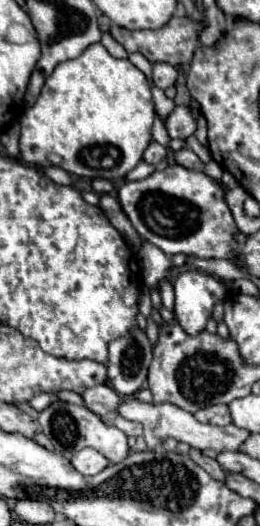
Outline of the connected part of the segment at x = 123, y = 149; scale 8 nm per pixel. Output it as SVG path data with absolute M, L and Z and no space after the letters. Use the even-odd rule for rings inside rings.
M93 43L91 47L87 47L87 51L85 51L81 57L69 59L67 63L59 63L59 67L55 67L55 71L51 73L51 79L47 79L47 83L45 83L45 87L43 87L39 99L35 101L35 105L33 105L31 109L27 109L27 111L21 115L21 119L19 119L19 125L21 125L21 155L23 155L23 161L29 163L29 165L47 165L47 163L49 163L49 161L47 161L47 155L55 153L55 155L59 155L59 157L63 159L63 161L61 161L61 167L63 167L65 171L69 171L69 173L75 173L75 175L81 175L81 177L91 177L91 179L95 179L95 177L107 177L109 181L113 181L113 179L123 179L123 177L143 159L143 151L145 151L147 145L151 143L153 119L155 119L155 103L153 103L153 97L151 97L151 87L149 87L147 77L145 77L129 59L111 57L111 55L107 53L107 49L105 49L101 43ZM107 145L109 145L109 157L113 159L111 169L105 169L105 167L99 165L99 161L101 161L103 157L107 157L107 155L105 155L105 153L107 153Z

